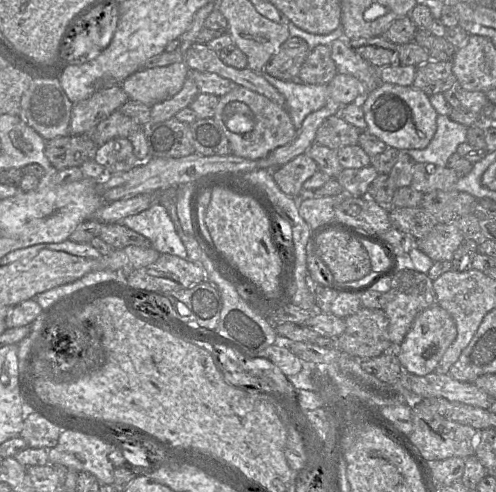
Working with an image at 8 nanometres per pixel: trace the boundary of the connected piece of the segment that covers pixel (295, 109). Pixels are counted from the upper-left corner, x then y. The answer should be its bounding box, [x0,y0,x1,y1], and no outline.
[260,73,328,130]

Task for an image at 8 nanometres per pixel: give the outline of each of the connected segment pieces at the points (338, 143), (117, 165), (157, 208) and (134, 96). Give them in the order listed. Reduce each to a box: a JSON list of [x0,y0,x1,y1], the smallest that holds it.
[[315,115,360,151],[94,138,140,174],[119,203,187,259],[121,61,188,107]]

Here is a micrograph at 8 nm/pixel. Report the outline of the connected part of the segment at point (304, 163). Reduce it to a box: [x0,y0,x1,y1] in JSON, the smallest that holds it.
[272,153,318,200]

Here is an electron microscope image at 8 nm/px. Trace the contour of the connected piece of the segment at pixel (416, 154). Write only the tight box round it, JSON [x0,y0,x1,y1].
[403,116,468,166]

